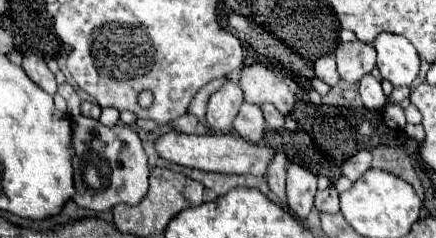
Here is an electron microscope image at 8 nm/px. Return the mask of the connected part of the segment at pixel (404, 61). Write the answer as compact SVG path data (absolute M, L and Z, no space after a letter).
M380 33L372 45L378 53L376 65L382 79L388 79L394 87L410 87L420 67L420 59L412 43L402 35Z

